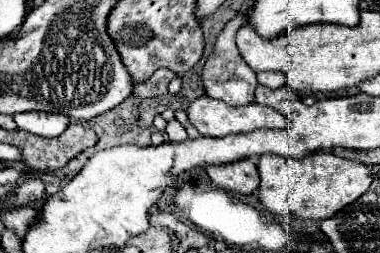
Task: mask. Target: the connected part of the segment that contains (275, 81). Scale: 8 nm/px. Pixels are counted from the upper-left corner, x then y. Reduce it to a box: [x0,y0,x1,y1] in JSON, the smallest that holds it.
[257,72,285,88]

